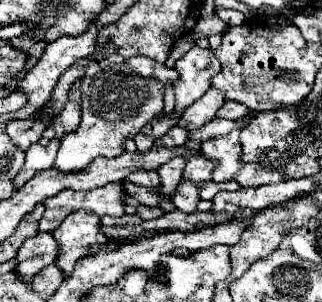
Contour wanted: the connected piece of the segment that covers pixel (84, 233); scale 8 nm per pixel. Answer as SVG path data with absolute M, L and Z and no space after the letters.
M79 210L69 214L63 224L55 230L53 238L59 244L59 258L55 266L59 266L65 278L71 276L71 270L79 258L85 258L95 244L105 244L107 238L99 230L101 222L95 214Z

